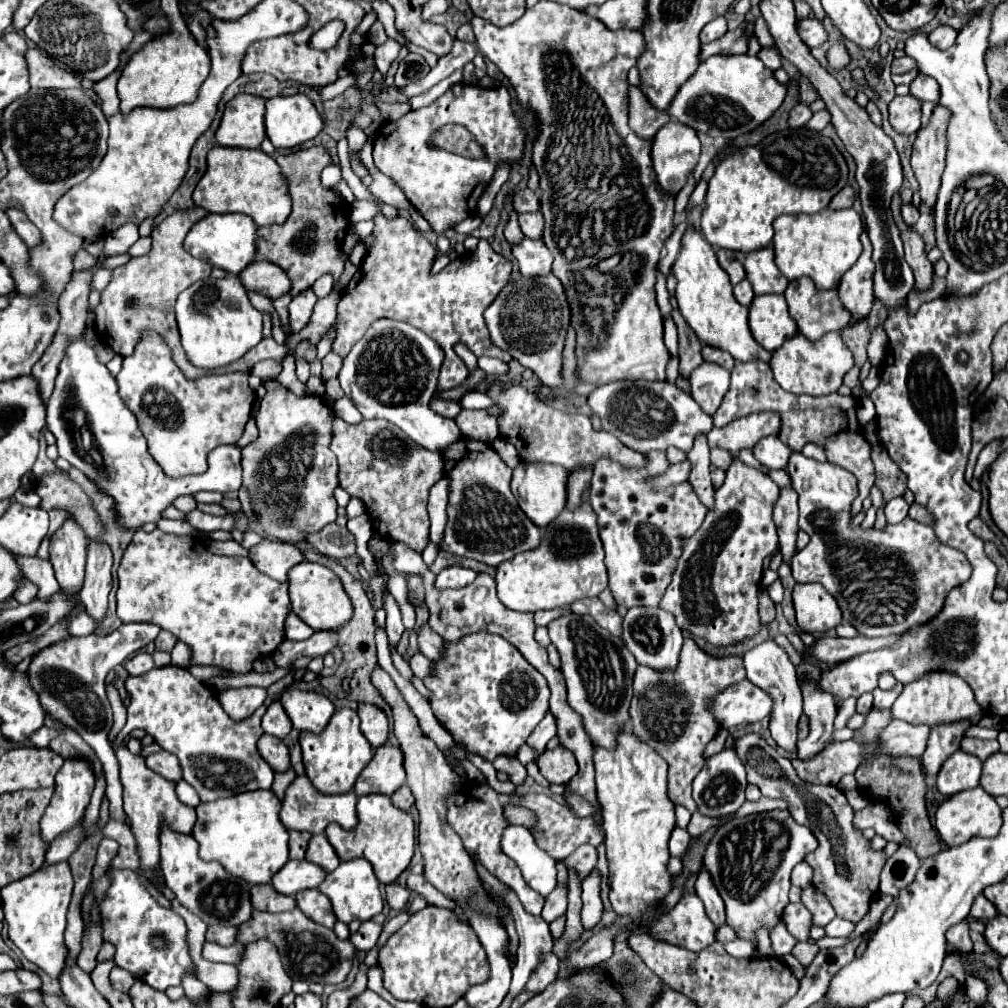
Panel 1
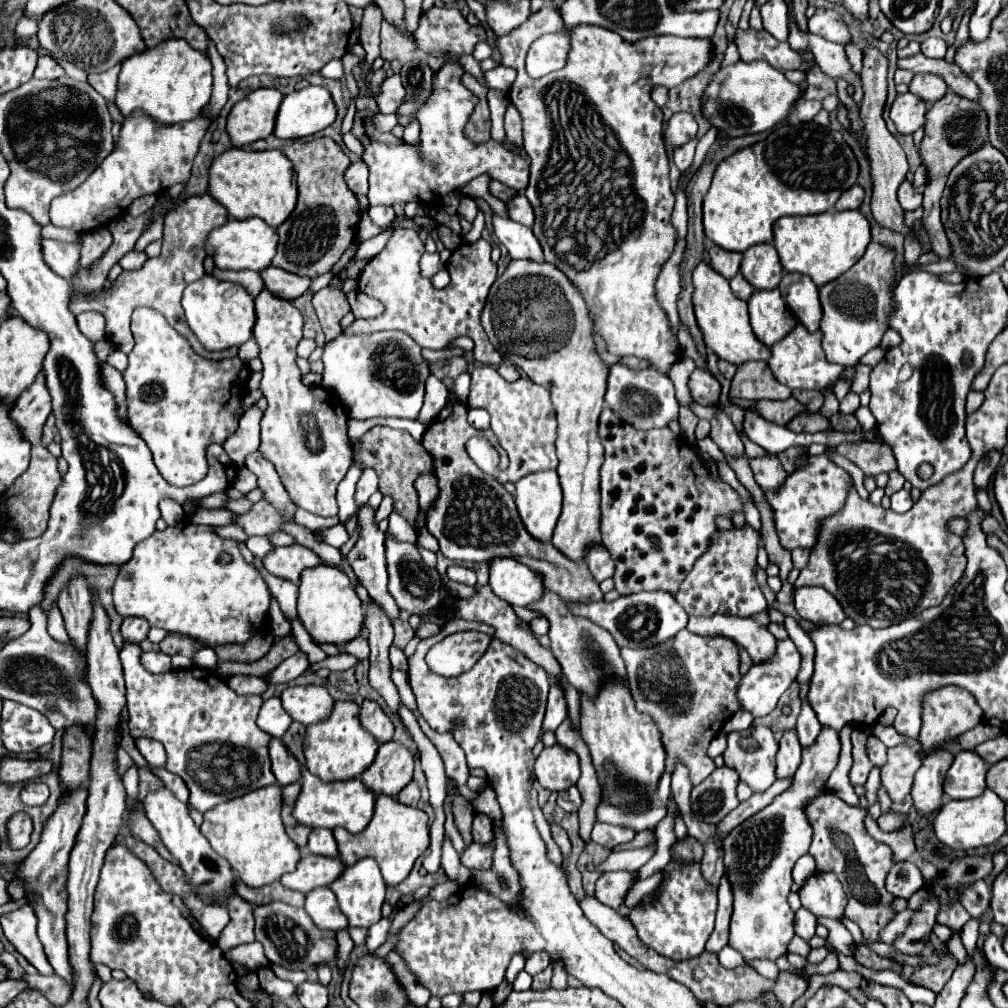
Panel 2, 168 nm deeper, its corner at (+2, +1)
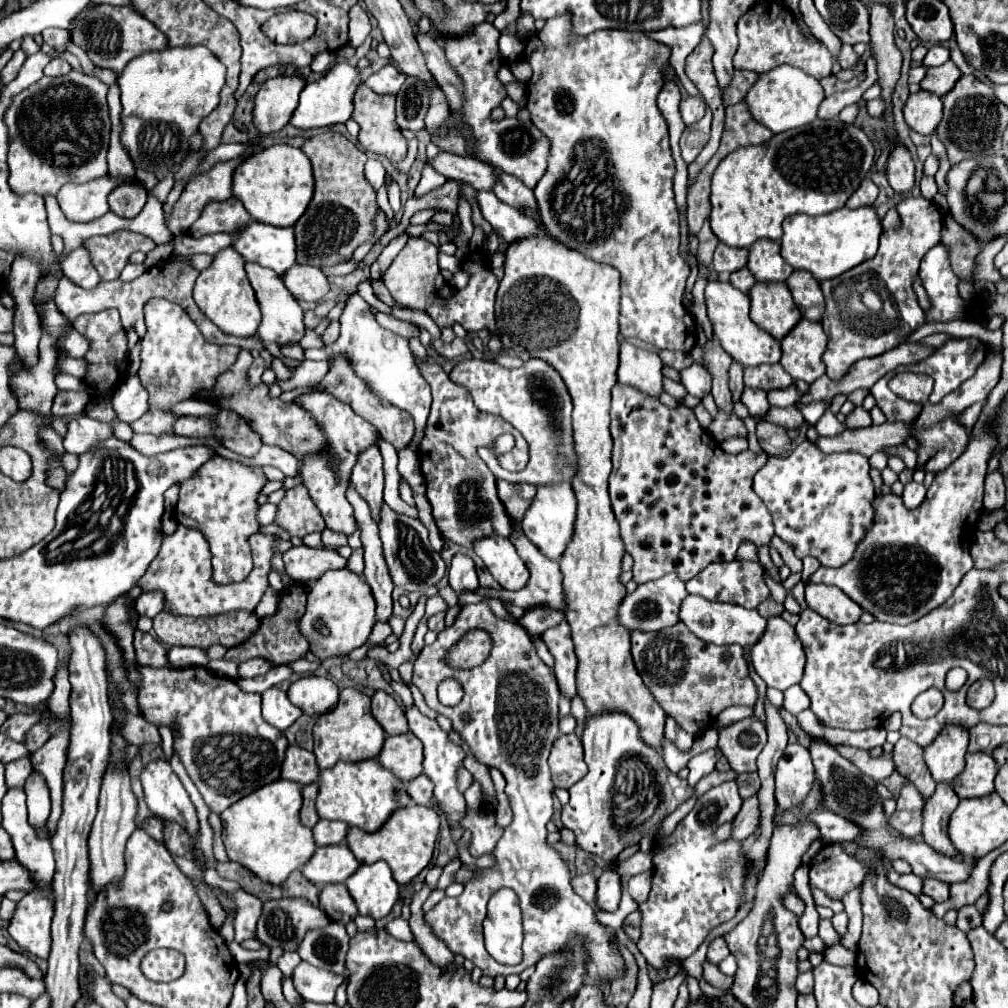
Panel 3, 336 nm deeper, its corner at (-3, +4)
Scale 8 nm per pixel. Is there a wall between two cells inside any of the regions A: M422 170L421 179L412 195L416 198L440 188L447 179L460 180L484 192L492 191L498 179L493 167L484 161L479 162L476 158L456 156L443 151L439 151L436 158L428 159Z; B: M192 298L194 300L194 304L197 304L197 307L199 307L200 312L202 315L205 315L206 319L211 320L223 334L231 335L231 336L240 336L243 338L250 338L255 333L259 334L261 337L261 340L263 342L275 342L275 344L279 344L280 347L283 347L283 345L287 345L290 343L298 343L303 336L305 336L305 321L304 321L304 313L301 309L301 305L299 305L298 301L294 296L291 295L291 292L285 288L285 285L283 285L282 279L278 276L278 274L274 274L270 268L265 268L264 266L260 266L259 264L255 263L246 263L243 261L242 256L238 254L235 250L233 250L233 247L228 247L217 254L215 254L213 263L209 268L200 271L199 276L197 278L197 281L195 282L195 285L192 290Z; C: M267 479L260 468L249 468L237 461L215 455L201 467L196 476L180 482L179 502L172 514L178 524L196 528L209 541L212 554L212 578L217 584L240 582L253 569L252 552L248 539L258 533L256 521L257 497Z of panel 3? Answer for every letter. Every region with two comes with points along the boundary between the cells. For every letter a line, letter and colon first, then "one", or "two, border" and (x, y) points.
A: two, border (426, 162), (439, 174), (448, 178)
B: two, border (245, 262), (243, 269), (254, 291), (261, 314), (256, 332)
C: one

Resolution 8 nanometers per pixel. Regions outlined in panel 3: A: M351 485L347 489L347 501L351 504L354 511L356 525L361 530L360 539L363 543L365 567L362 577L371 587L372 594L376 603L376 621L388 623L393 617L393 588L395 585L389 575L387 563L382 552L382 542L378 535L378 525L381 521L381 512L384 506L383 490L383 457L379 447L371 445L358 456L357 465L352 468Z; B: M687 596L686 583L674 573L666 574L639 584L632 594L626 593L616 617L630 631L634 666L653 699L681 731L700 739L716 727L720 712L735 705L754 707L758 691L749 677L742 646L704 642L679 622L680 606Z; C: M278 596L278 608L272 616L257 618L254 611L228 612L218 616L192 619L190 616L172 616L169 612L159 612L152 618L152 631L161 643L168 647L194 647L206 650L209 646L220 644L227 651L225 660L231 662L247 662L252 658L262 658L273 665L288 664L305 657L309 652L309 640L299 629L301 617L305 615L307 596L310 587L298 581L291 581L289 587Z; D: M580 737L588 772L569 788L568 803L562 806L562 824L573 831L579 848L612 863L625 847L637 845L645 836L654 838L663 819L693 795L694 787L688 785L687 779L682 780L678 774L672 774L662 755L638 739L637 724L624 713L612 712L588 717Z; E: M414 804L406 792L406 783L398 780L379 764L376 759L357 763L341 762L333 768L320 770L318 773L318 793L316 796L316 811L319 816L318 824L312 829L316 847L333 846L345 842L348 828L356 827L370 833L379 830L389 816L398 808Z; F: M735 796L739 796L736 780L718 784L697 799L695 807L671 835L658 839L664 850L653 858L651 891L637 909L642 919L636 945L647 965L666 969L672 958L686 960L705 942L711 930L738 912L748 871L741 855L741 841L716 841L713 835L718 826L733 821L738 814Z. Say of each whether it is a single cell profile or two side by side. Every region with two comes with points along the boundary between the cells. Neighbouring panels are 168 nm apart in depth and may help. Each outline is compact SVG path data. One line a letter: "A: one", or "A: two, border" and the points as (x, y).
A: two, border (351, 483), (353, 489), (368, 506), (370, 518), (377, 525)
B: two, border (678, 622), (659, 631), (634, 630), (630, 632)
C: two, border (260, 620), (258, 628), (248, 639), (227, 649)
D: one
E: two, border (320, 819), (340, 820), (350, 826)
F: one

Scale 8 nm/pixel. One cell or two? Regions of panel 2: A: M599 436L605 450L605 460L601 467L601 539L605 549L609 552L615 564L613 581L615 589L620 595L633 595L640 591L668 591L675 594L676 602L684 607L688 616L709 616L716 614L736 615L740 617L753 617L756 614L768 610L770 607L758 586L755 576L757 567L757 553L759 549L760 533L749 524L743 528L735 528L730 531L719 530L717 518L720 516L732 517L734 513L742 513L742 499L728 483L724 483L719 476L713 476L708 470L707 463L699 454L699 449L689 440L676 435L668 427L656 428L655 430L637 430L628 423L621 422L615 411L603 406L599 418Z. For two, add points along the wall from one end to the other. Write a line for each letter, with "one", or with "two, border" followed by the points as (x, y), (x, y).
A: two, border (719, 530), (711, 537), (707, 548), (692, 565), (675, 593)

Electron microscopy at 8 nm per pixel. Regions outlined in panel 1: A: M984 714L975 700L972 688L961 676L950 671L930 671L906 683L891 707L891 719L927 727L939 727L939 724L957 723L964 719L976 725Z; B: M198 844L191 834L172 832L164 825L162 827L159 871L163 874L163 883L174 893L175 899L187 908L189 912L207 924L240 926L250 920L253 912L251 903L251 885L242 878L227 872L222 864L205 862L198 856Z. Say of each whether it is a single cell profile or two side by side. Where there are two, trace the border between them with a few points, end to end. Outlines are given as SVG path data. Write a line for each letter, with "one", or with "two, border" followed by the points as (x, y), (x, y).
A: one
B: one

